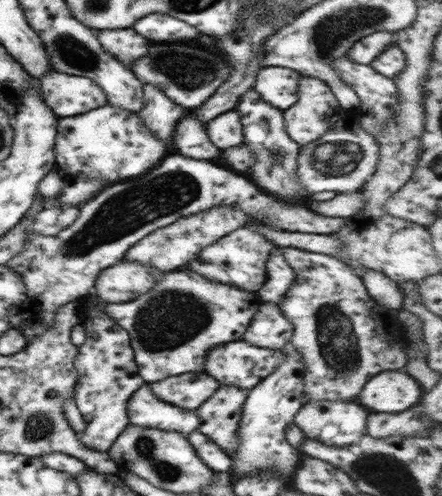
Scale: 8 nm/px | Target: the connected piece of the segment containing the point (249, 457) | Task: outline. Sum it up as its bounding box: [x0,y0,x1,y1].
[231,349,306,479]

